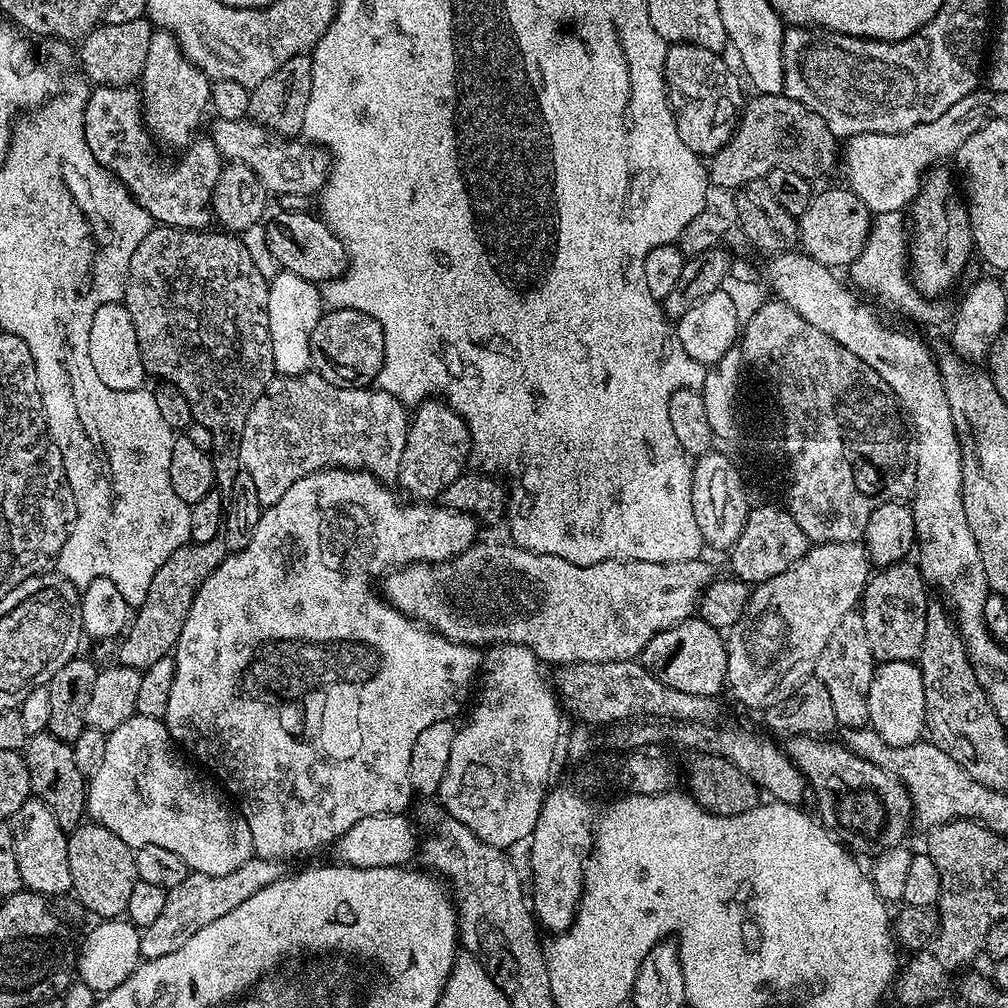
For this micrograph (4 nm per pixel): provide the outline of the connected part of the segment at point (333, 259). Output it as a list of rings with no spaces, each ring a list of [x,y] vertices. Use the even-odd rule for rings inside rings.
[[[277,211],[275,215],[272,221],[267,221],[266,242],[270,246],[270,254],[274,254],[283,271],[298,274],[298,278],[323,282],[338,278],[347,270],[346,250],[323,219],[317,218],[312,212]]]

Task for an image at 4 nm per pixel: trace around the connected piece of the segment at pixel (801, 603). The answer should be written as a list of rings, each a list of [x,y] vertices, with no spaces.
[[[826,543],[817,544],[809,547],[809,550],[802,559],[795,564],[794,567],[790,567],[783,571],[782,574],[775,575],[774,578],[764,580],[763,583],[755,585],[753,590],[749,593],[748,606],[746,609],[746,615],[740,621],[737,621],[733,625],[732,631],[729,633],[727,639],[728,645],[728,660],[727,660],[727,676],[728,676],[728,688],[733,694],[746,706],[750,708],[761,708],[761,710],[767,710],[774,705],[781,704],[786,701],[792,694],[801,687],[807,681],[816,670],[817,660],[821,657],[822,650],[825,649],[826,642],[829,641],[830,636],[833,634],[835,627],[839,622],[842,622],[842,618],[846,616],[850,611],[853,611],[857,604],[863,597],[864,587],[870,579],[870,561],[867,556],[867,549],[861,543]]]

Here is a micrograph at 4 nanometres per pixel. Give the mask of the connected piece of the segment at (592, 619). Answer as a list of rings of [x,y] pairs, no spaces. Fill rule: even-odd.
[[[511,542],[505,544],[472,544],[464,552],[453,556],[450,560],[439,562],[421,562],[419,564],[406,564],[403,568],[397,568],[385,575],[382,580],[384,589],[382,595],[392,607],[397,608],[403,616],[412,620],[418,620],[421,624],[427,624],[429,628],[440,633],[455,644],[469,646],[491,646],[494,644],[521,644],[530,650],[541,662],[547,662],[552,666],[561,664],[577,664],[578,662],[610,662],[611,660],[634,660],[643,653],[645,646],[658,633],[665,628],[672,628],[681,624],[683,620],[693,619],[697,611],[700,597],[705,588],[712,583],[714,573],[704,558],[695,560],[603,560],[597,564],[573,564],[570,560],[563,560],[554,554],[538,554],[525,548],[517,548]]]

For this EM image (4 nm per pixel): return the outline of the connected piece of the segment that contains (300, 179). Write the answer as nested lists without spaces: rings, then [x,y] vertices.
[[[245,118],[238,121],[213,119],[210,138],[218,146],[221,157],[234,164],[245,164],[254,170],[269,193],[302,194],[315,197],[328,180],[330,157],[323,148],[300,138],[284,138],[268,131],[261,124]]]

